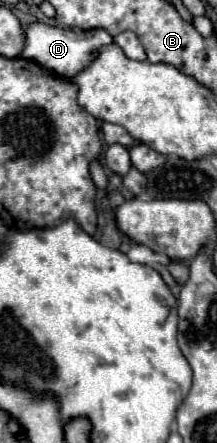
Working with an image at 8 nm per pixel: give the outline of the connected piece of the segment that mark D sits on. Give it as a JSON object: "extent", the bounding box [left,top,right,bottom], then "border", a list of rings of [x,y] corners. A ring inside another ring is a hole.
{"extent":[22,22,112,78],"border":[[[34,22],[34,24],[26,26],[26,46],[24,46],[22,56],[28,60],[34,60],[36,64],[44,66],[46,70],[72,78],[72,76],[80,74],[84,68],[88,68],[92,64],[92,60],[98,56],[98,50],[108,44],[112,44],[112,36],[102,28],[76,32],[70,28],[46,26],[42,22]]]}

